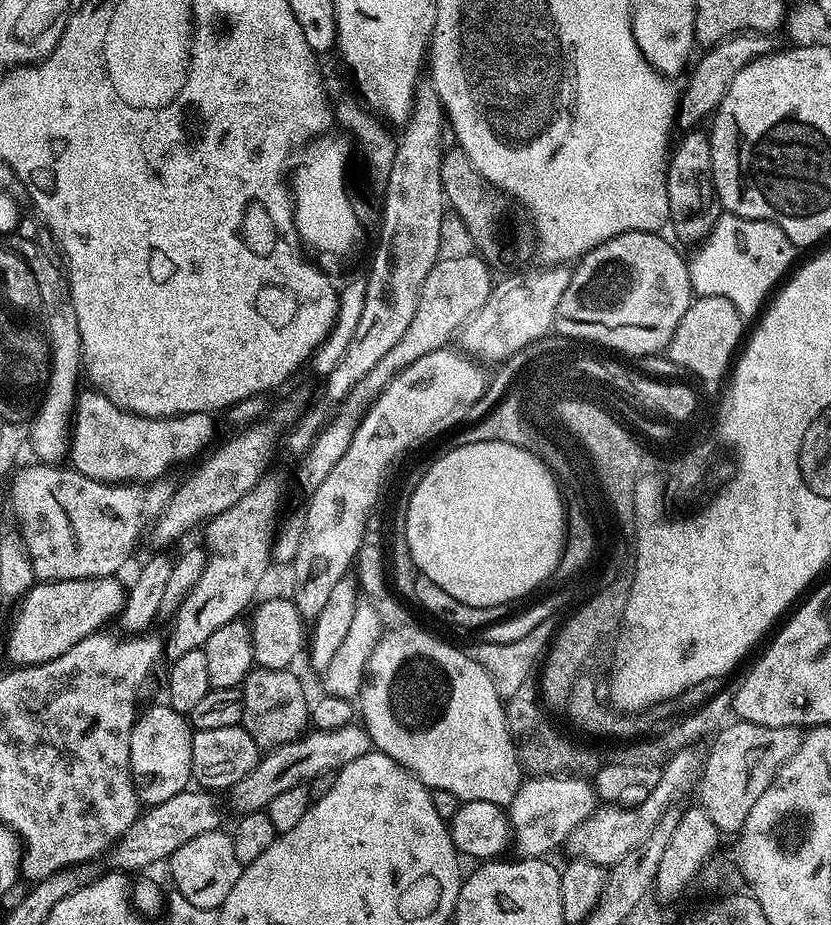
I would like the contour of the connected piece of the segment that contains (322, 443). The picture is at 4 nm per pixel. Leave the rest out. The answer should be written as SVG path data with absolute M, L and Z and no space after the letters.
M445 255L443 258L437 259L419 291L418 302L410 325L406 326L406 331L398 340L397 345L365 377L359 380L357 385L352 387L343 401L335 407L333 416L331 413L331 416L325 421L312 445L304 451L303 456L299 457L297 464L300 465L296 468L296 480L305 488L305 493L310 494L318 486L322 486L322 482L329 476L330 470L334 470L334 466L338 466L338 461L342 458L342 454L346 454L350 442L354 442L354 432L356 432L359 422L387 384L412 362L416 362L422 356L426 356L438 348L445 347L451 341L448 339L451 336L453 339L468 319L478 310L482 310L486 298L492 293L494 277L491 276L493 273L490 271L489 265L485 264L479 255L471 255L448 257Z

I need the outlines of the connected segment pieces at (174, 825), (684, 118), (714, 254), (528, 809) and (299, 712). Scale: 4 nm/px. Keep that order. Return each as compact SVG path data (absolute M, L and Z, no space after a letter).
M185 790L174 794L174 798L166 798L166 802L161 804L153 804L147 810L141 811L136 821L130 826L130 830L126 830L126 834L115 844L113 848L109 848L106 853L107 867L117 872L125 874L133 874L139 868L148 868L151 864L167 861L168 857L174 854L174 850L178 850L178 846L186 846L186 842L190 842L190 838L198 838L198 834L210 834L217 831L221 827L220 824L224 820L224 812L220 809L220 804L216 801L217 793L212 790Z
M741 34L731 36L729 40L723 40L721 44L713 44L700 61L691 65L687 73L688 85L680 92L680 105L676 107L676 124L684 130L692 130L697 127L700 119L711 117L716 107L722 102L726 90L730 90L730 82L734 82L738 72L750 62L754 62L759 56L767 56L773 51L773 37L768 34Z
M732 213L717 217L715 226L699 248L688 262L693 291L702 296L726 298L745 318L755 317L765 307L770 293L793 267L794 245L778 226L765 220L742 219Z
M538 776L521 783L518 794L507 805L508 821L512 823L514 848L524 858L544 858L556 847L567 845L570 834L598 807L595 787L579 776Z
M253 667L244 679L242 691L242 718L240 724L261 750L271 750L278 744L298 740L310 728L310 696L304 693L304 684L286 668Z

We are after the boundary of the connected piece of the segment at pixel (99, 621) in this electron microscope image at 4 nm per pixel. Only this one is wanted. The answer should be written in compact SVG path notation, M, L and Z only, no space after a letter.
M99 576L89 580L46 580L32 585L26 595L15 605L16 617L8 628L8 656L16 666L45 664L70 650L82 638L105 627L108 619L119 617L124 610L125 585L119 584L116 576Z

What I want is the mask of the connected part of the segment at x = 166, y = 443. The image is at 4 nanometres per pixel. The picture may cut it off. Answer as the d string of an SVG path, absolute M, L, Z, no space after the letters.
M81 391L76 397L67 455L71 467L86 474L86 478L107 484L159 480L167 477L175 464L183 460L195 461L209 447L207 444L216 432L211 412L191 412L181 416L139 416L114 406L110 398L98 391L87 391Z

